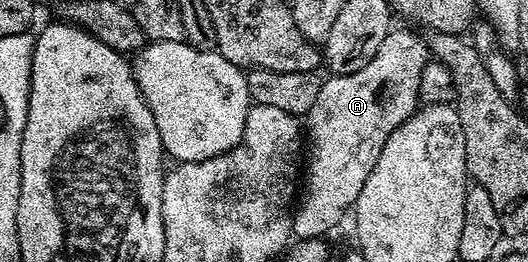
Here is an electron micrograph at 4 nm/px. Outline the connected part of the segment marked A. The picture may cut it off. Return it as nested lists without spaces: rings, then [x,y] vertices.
[[[392,30],[385,42],[381,42],[381,50],[377,50],[374,58],[365,62],[361,70],[340,76],[331,74],[323,80],[321,90],[317,90],[317,99],[305,117],[305,167],[301,172],[301,191],[291,218],[292,233],[299,240],[326,237],[326,232],[337,227],[343,215],[354,209],[361,186],[365,186],[365,178],[369,178],[389,134],[420,107],[419,84],[428,61],[427,41],[422,35]]]

